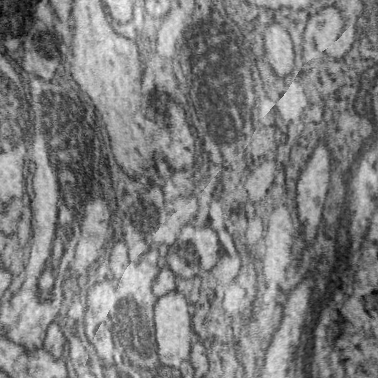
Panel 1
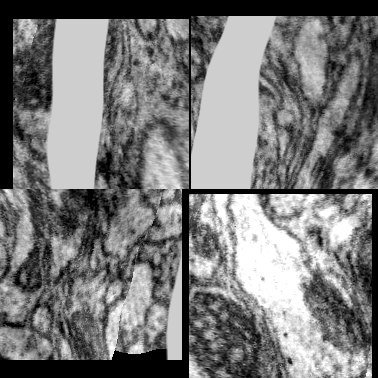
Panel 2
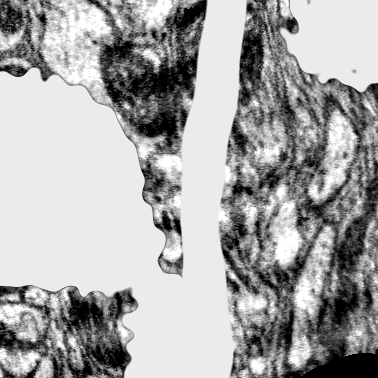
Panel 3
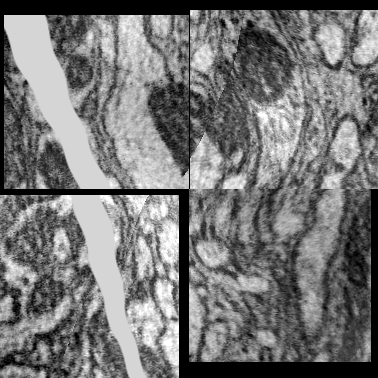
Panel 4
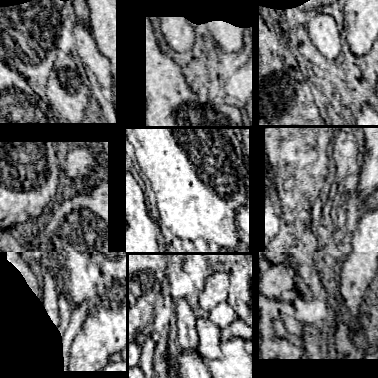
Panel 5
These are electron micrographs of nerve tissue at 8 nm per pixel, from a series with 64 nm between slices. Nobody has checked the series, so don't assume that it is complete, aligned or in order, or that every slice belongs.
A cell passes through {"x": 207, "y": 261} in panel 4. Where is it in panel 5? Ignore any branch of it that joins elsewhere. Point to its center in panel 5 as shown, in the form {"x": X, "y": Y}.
{"x": 281, "y": 278}

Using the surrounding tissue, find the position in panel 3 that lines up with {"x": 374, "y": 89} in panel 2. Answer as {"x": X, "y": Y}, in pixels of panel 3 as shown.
{"x": 346, "y": 266}

